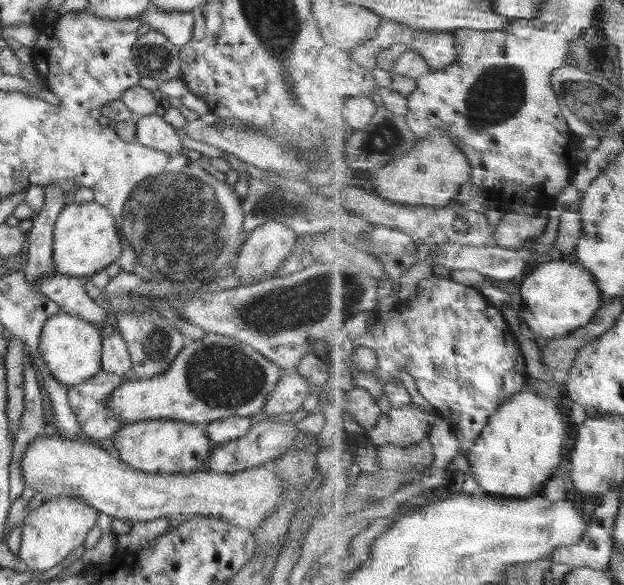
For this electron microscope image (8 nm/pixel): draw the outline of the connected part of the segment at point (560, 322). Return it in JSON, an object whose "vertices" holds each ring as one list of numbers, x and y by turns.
{"vertices":[[551,261,539,265,525,278,522,294,527,303,523,317,537,339,543,342,566,338,589,325,605,304,604,293,595,274,578,261]]}

